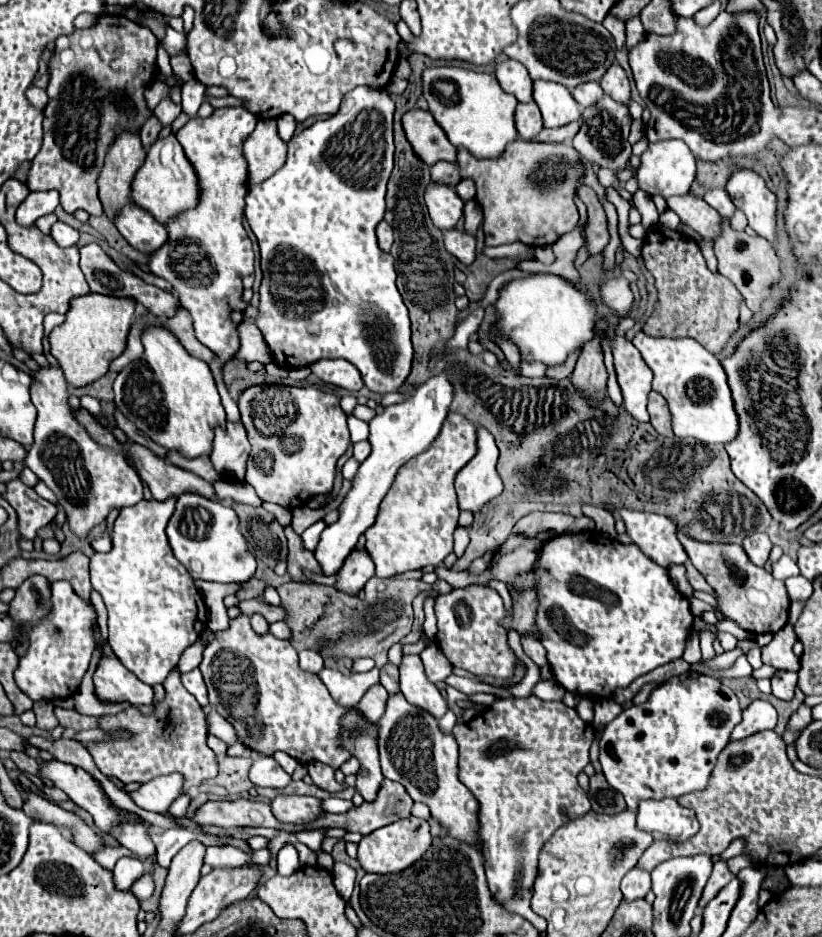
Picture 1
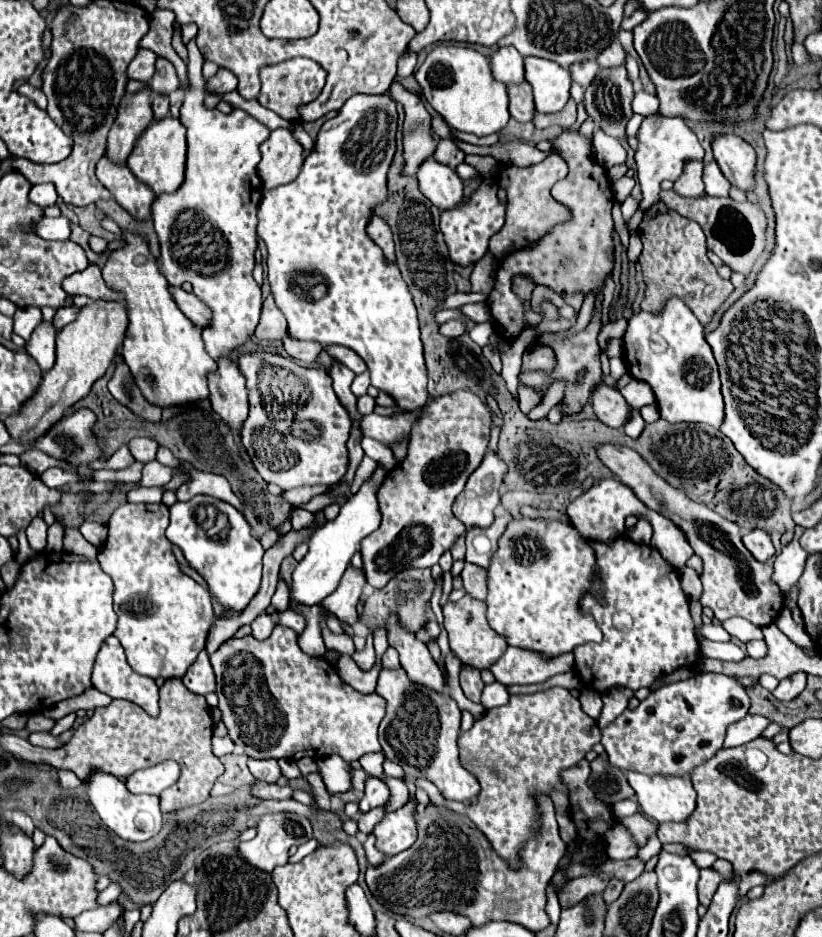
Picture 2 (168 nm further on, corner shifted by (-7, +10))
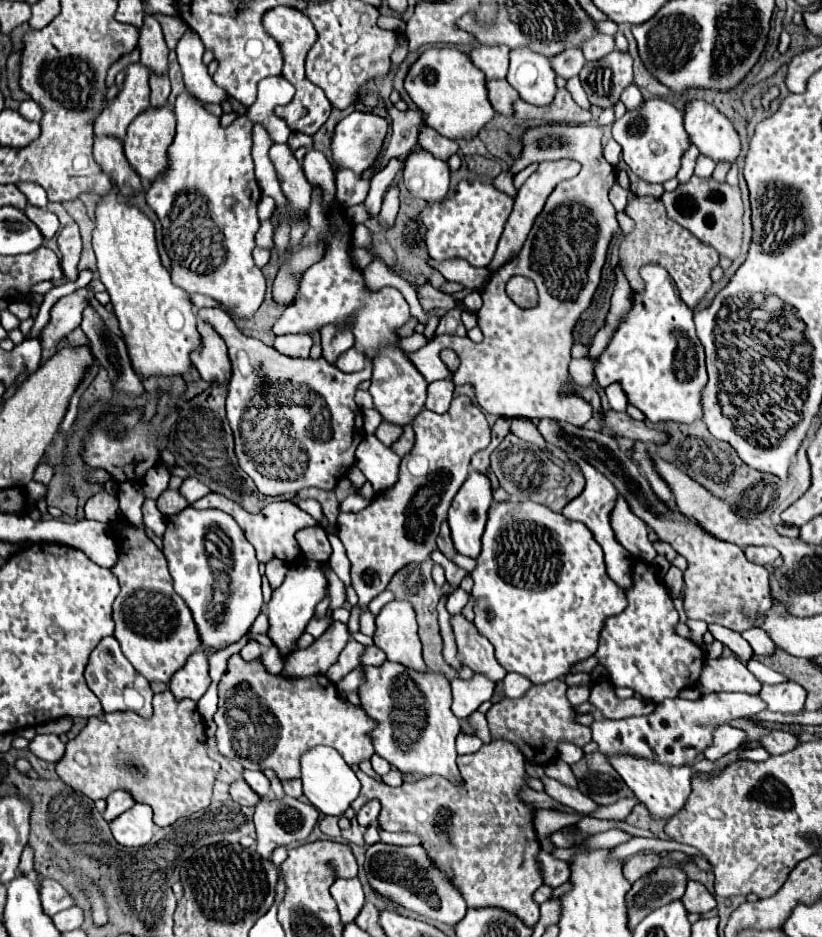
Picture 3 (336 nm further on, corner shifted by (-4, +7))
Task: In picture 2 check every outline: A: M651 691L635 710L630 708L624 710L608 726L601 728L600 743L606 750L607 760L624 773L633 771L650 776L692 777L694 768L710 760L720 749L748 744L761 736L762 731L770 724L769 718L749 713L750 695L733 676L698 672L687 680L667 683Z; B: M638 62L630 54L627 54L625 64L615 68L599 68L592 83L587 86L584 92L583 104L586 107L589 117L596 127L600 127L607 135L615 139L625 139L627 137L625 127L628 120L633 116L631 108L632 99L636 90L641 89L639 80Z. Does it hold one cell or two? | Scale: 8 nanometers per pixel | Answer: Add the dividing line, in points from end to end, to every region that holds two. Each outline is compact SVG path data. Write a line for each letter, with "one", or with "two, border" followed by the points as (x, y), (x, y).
A: two, border (749, 713), (726, 729), (722, 743), (723, 747)
B: two, border (625, 64), (627, 75), (635, 90)

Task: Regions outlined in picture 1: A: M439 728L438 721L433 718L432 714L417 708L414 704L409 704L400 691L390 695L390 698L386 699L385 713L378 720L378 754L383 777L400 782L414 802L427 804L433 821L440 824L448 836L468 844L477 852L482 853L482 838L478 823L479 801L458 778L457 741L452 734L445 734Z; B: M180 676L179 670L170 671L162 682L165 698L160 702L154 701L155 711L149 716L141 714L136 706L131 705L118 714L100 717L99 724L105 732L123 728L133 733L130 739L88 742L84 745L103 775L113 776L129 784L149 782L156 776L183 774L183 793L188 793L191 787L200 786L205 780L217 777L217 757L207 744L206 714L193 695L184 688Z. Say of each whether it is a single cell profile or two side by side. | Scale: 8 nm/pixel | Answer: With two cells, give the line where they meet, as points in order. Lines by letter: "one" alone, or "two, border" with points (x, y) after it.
A: one
B: one

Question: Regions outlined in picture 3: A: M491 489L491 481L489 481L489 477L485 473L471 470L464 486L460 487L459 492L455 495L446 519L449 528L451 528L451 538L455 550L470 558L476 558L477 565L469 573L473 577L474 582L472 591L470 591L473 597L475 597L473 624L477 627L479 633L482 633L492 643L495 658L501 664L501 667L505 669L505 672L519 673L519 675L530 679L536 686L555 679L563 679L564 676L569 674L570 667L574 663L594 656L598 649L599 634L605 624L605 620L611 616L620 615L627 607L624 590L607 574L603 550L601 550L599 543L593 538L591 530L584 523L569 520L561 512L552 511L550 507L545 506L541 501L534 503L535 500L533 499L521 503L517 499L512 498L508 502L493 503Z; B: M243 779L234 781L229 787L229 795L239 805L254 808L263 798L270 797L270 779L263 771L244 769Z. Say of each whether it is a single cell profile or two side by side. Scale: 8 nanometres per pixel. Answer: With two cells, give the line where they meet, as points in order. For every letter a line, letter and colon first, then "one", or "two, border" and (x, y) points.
A: two, border (493, 503), (487, 511), (487, 519), (481, 538), (481, 550), (476, 558)
B: two, border (243, 777), (258, 794), (264, 797)

